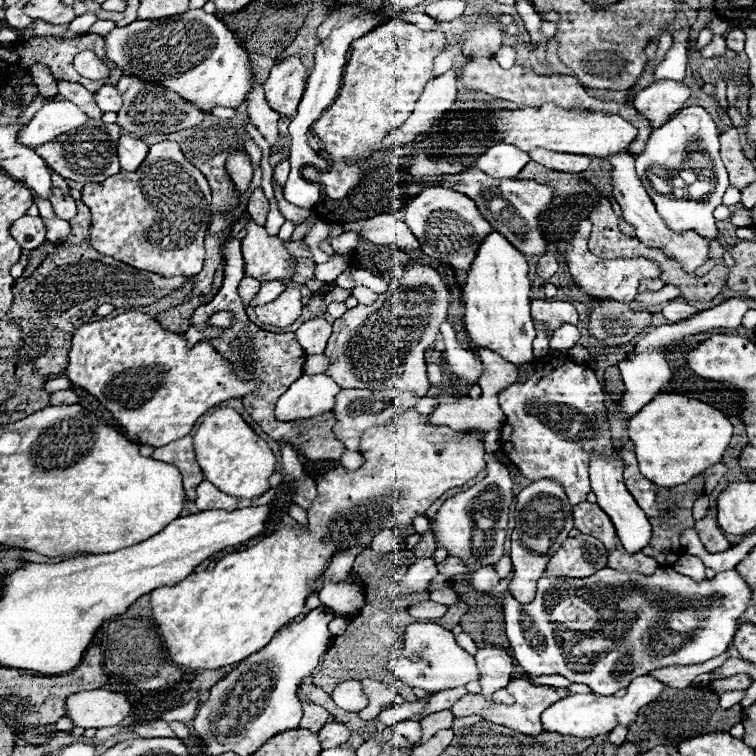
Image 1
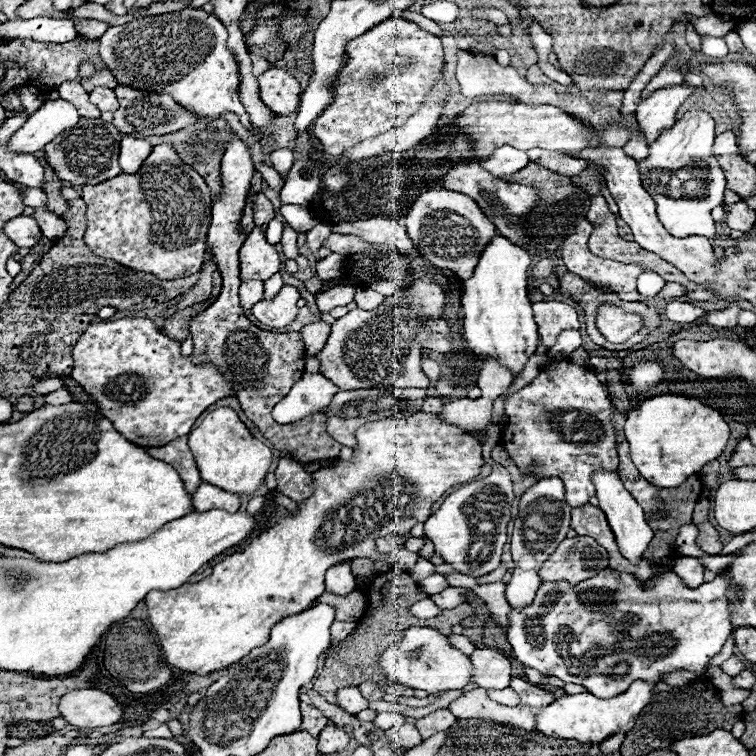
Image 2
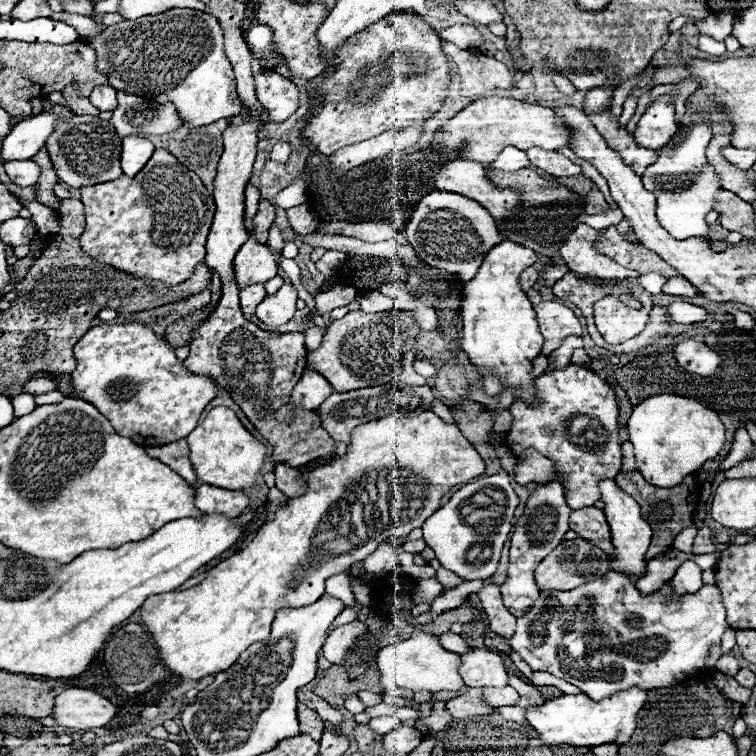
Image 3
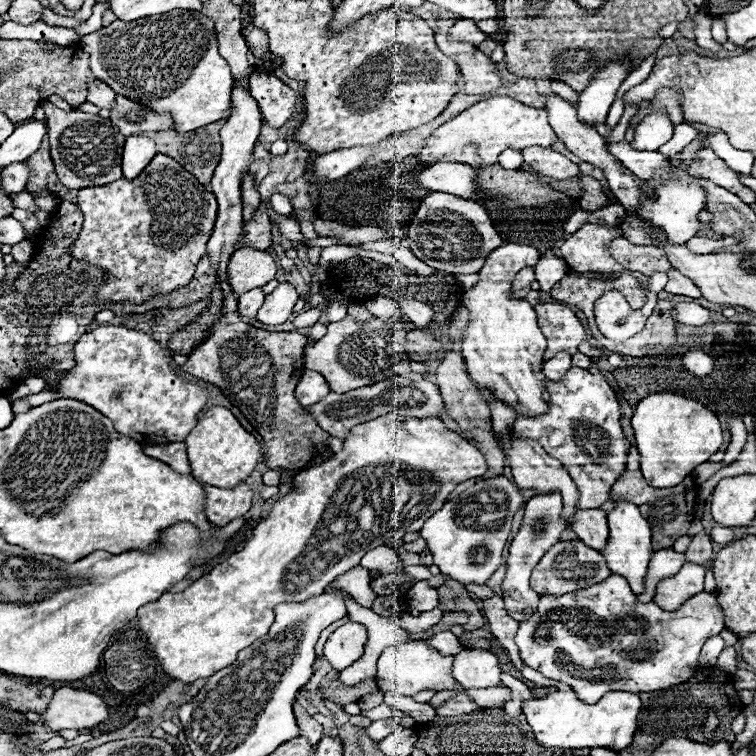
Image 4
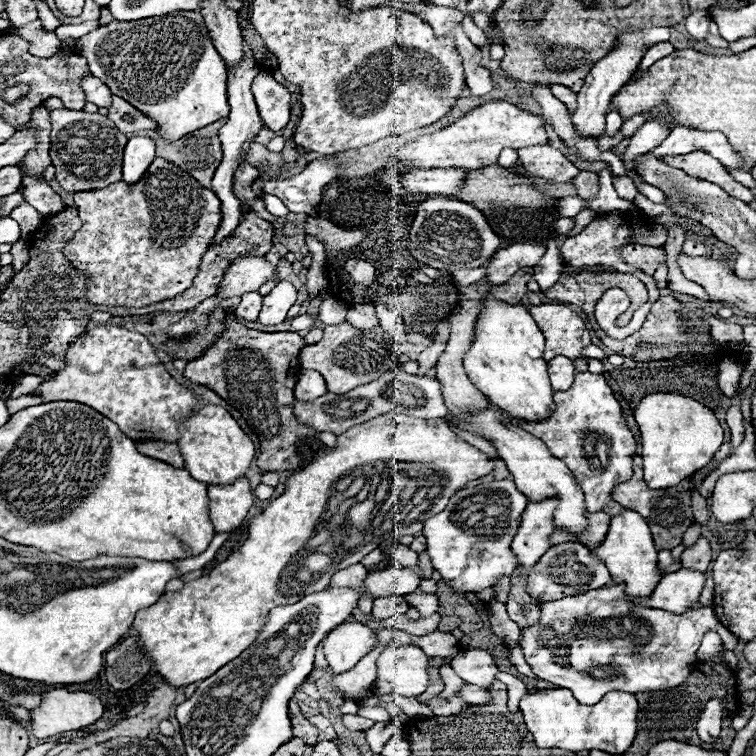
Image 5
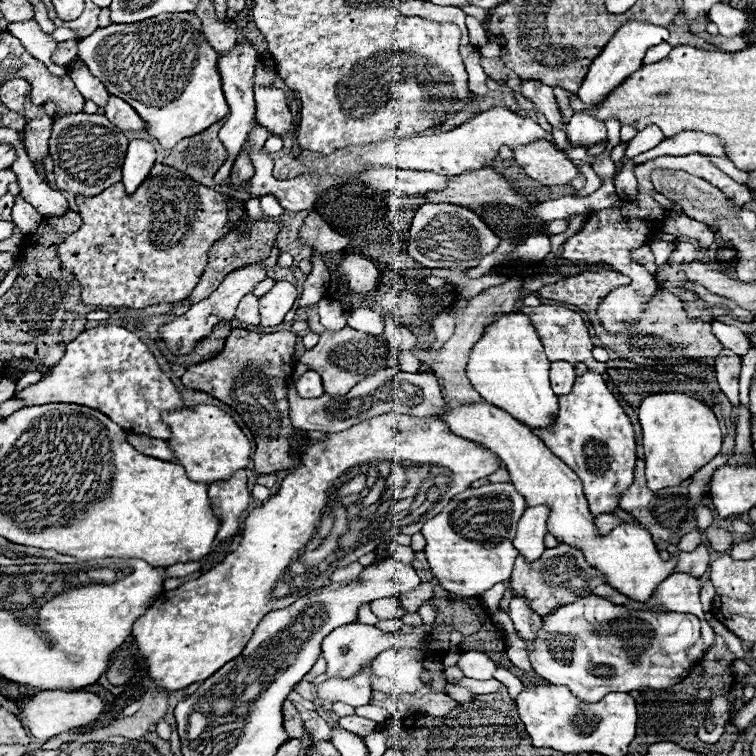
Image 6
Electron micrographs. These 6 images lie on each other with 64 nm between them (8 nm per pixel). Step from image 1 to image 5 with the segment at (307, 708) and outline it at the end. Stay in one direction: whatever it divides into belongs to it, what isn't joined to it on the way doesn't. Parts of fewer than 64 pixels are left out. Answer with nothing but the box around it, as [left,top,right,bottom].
[288,700,318,746]

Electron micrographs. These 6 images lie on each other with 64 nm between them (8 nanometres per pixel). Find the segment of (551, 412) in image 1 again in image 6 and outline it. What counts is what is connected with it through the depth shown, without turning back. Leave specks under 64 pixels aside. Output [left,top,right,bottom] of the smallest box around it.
[532,372,636,514]

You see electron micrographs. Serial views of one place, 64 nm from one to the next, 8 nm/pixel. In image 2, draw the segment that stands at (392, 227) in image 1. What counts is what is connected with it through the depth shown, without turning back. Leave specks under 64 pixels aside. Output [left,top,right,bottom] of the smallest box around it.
[332,216,412,250]

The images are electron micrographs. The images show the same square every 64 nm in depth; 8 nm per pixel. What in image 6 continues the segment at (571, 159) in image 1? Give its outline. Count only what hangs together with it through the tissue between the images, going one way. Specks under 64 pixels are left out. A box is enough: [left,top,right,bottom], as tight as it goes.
[514,140,578,186]

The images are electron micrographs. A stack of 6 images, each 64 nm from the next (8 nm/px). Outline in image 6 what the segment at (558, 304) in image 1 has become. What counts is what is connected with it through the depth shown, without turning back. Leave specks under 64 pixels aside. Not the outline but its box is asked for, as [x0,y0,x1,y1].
[516,304,608,372]

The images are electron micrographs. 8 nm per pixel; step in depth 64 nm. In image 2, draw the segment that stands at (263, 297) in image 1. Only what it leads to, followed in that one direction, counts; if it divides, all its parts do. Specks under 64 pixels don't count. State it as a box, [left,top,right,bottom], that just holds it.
[264,274,282,298]

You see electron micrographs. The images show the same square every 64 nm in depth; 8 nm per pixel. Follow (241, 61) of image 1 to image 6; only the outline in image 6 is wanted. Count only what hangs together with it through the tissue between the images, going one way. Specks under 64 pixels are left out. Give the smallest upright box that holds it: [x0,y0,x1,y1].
[78,12,228,150]

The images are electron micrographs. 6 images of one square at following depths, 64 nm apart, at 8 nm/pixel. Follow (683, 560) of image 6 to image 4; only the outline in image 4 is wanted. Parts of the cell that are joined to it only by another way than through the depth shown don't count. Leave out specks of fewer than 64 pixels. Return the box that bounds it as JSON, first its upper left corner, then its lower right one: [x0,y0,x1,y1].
[684,530,714,566]

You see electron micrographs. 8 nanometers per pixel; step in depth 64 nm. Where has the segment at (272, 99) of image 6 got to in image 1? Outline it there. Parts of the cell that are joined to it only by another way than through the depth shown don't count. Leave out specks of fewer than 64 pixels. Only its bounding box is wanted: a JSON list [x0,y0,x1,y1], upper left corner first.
[262,56,306,116]

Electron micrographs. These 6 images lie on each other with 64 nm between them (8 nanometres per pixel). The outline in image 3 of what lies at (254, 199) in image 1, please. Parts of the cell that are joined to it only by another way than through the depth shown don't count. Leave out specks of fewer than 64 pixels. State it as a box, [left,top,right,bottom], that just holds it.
[250,200,274,244]

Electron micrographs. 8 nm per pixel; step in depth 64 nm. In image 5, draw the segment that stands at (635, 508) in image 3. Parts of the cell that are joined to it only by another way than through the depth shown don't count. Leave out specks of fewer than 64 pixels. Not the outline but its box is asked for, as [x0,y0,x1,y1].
[590,508,664,596]

